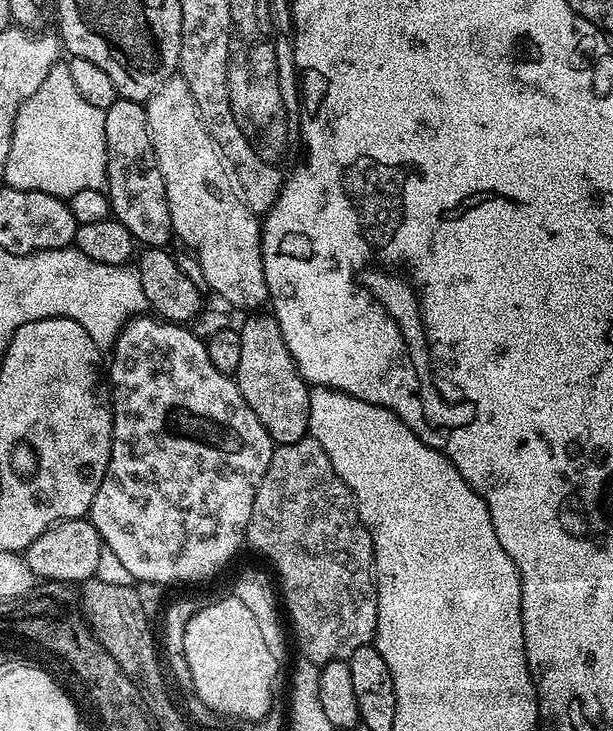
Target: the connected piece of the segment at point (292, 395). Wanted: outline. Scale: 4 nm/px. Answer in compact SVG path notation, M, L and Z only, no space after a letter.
M252 314L238 331L242 338L242 355L234 379L246 406L254 410L258 422L270 434L273 445L298 442L308 436L310 418L310 385L301 376L292 355L286 350L282 330L275 316L271 314Z

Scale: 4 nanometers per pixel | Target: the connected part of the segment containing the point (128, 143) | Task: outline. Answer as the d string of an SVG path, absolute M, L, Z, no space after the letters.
M117 98L114 103L104 109L106 118L106 146L108 147L108 183L106 191L112 203L112 216L130 230L137 245L149 248L164 248L174 233L170 222L170 210L166 202L166 186L162 182L162 170L158 170L158 162L154 154L154 146L150 142L150 130L146 122L144 104L138 100Z

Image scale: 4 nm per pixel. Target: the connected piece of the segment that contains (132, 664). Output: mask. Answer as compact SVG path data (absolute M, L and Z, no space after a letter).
M100 579L88 580L88 588L84 588L84 608L88 608L88 616L92 616L96 632L104 636L104 644L112 648L112 656L116 656L116 660L120 660L120 664L124 664L128 672L136 672L136 676L144 680L144 676L148 676L148 668L152 668L153 658L158 656L156 640L152 637L152 624L148 621L148 612L134 589Z

